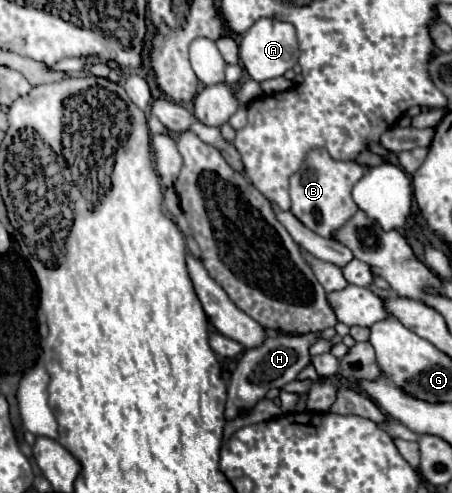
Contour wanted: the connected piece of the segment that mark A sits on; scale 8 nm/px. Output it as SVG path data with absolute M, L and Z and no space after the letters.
M260 18L252 24L248 32L244 32L240 40L240 60L246 68L246 72L256 80L270 80L276 76L282 76L286 70L291 70L297 64L299 57L299 45L296 30L290 22L274 20L274 18Z

